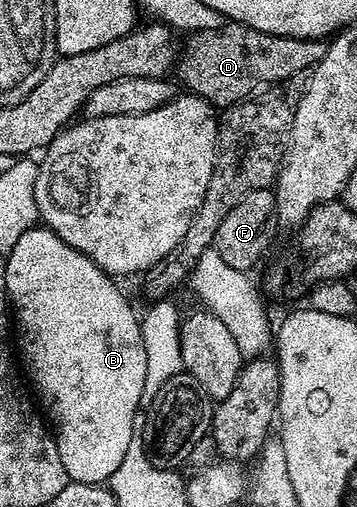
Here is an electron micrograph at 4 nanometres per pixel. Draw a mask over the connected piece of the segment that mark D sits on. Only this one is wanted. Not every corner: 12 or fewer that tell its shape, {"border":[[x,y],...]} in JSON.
{"border":[[235,22],[193,32],[189,93],[237,104],[315,67],[325,41]]}

